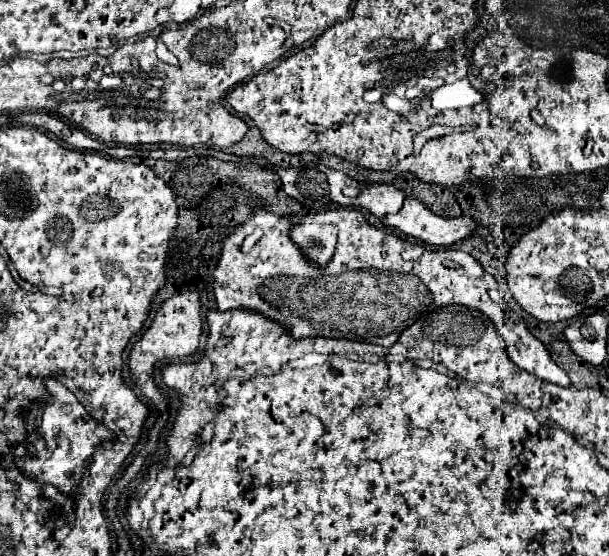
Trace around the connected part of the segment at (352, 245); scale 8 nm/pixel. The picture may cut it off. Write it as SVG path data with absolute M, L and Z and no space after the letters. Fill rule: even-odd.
M339 207L329 211L331 223L339 227L335 255L323 269L317 269L307 261L307 273L303 273L305 261L301 251L289 239L293 217L253 209L249 219L235 225L223 239L221 257L213 273L217 307L221 311L261 311L263 315L289 325L293 337L343 337L383 347L391 347L403 329L413 325L419 315L431 312L433 307L451 303L475 307L493 319L505 339L507 353L517 367L549 383L561 387L571 385L567 373L551 359L545 345L527 331L525 321L513 317L513 311L497 293L497 281L485 273L479 261L469 253L459 249L427 249L421 243L407 243L385 229L369 225L365 215L357 209ZM255 229L261 229L261 237L249 251L243 251L243 241Z

